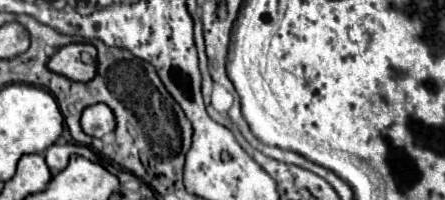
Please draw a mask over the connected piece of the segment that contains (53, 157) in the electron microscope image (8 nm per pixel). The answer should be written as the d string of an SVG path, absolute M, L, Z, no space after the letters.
M53 144L47 148L45 152L45 160L47 160L47 166L53 170L53 172L61 172L67 168L69 164L69 158L77 154L77 156L83 156L83 158L89 158L93 162L99 160L99 156L87 148L87 146L81 146L81 144L65 144L65 146L59 146L59 144Z

